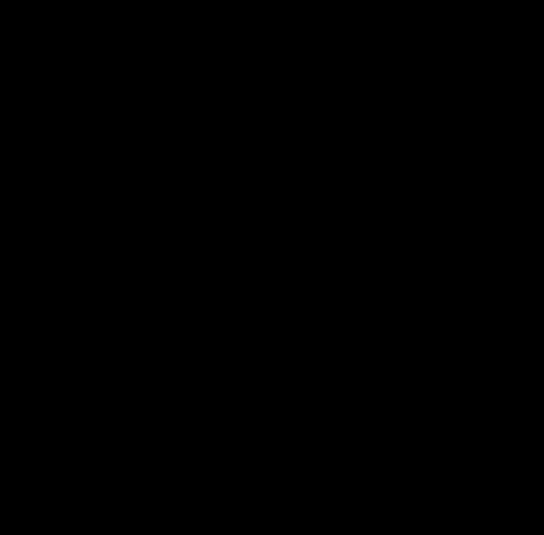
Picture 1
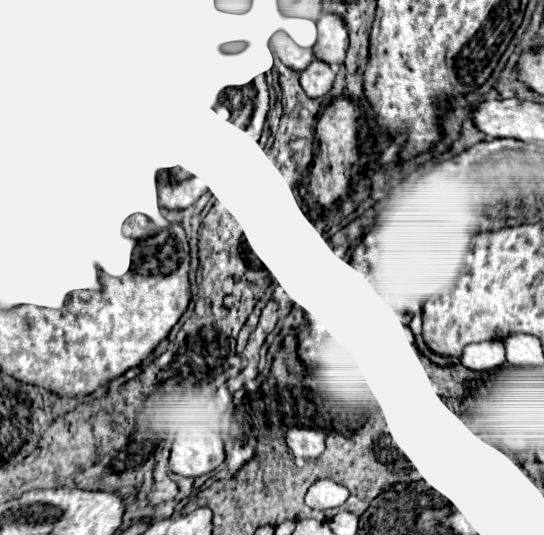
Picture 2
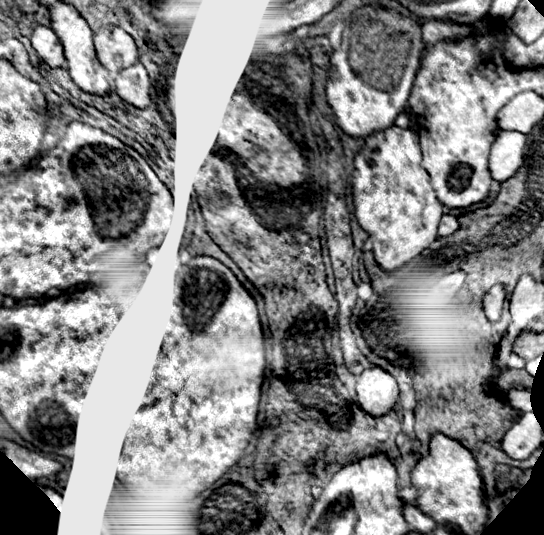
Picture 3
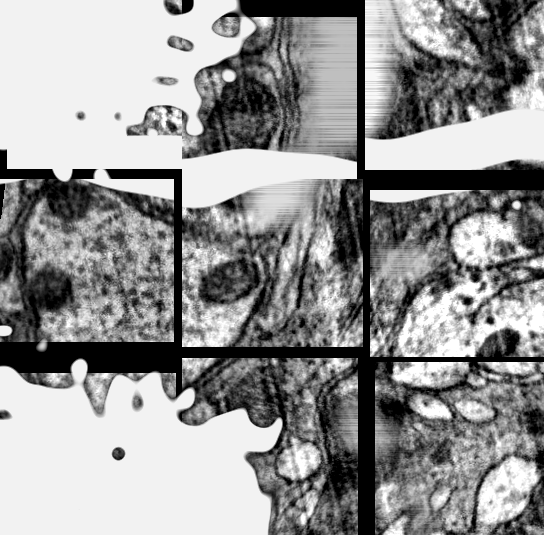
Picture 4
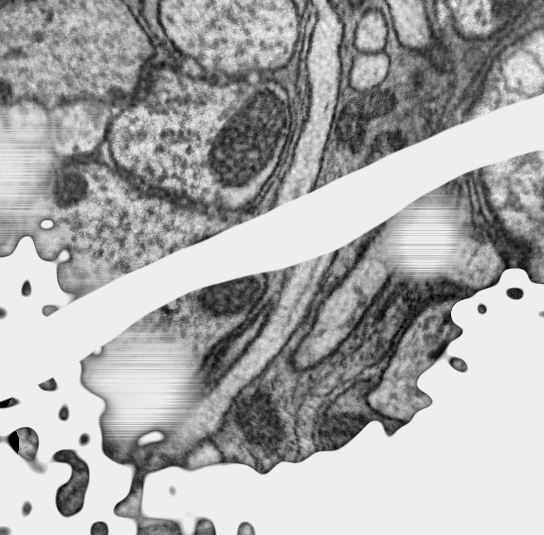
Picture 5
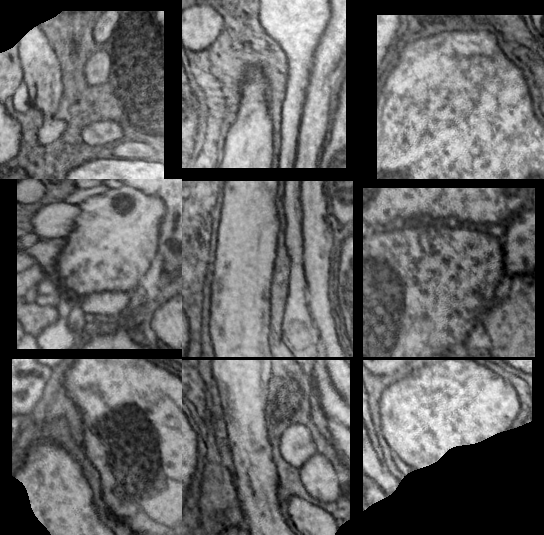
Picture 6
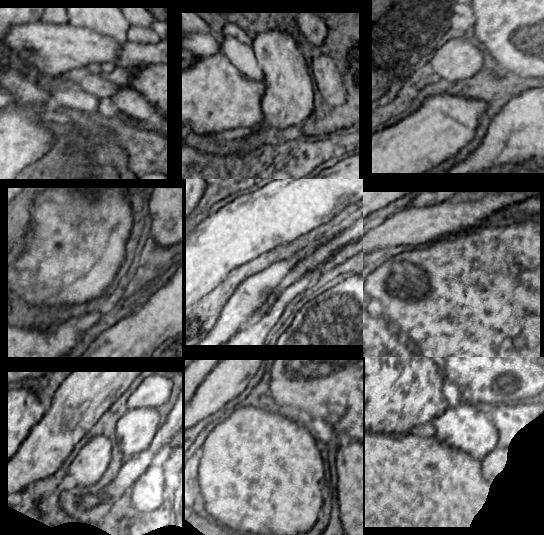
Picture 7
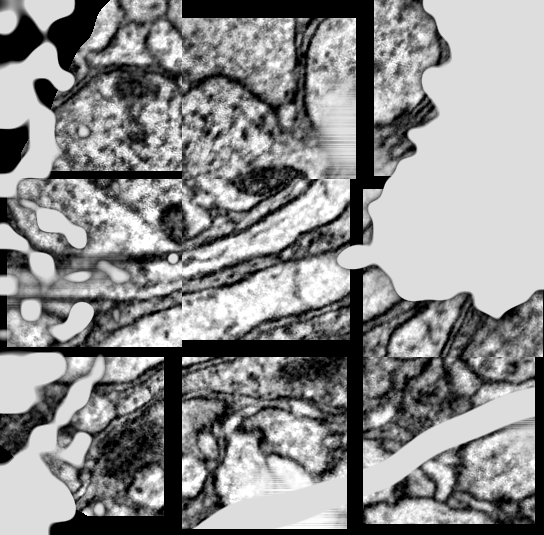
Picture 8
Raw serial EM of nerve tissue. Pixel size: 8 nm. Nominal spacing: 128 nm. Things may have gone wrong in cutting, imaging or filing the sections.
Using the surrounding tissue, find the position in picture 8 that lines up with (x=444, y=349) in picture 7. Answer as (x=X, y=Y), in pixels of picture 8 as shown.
(x=181, y=153)

